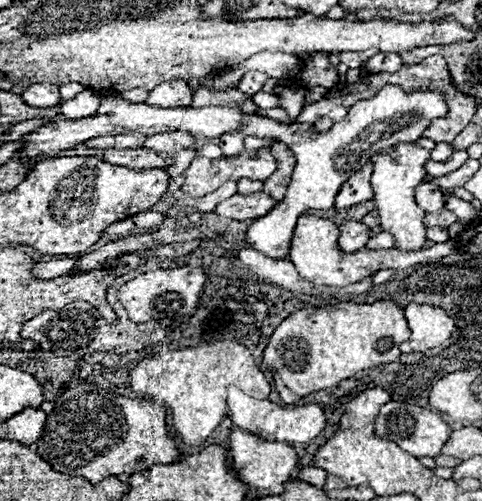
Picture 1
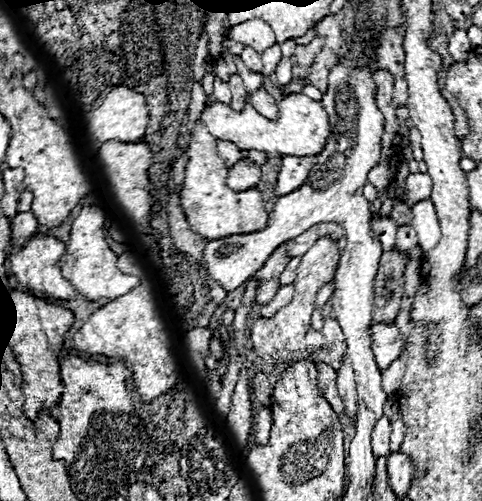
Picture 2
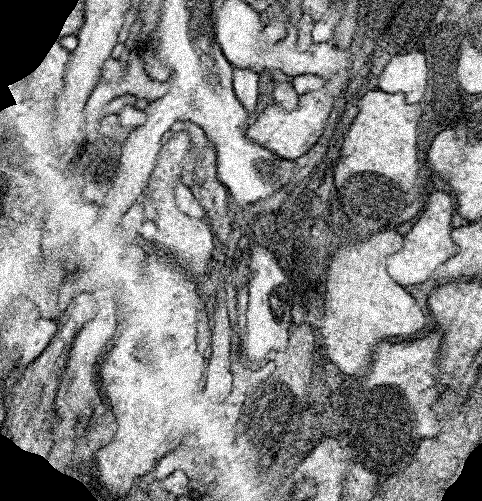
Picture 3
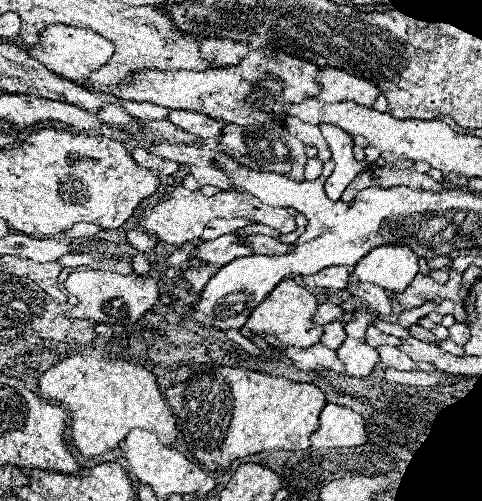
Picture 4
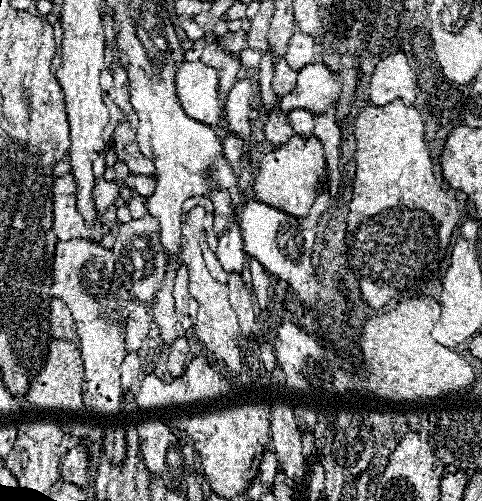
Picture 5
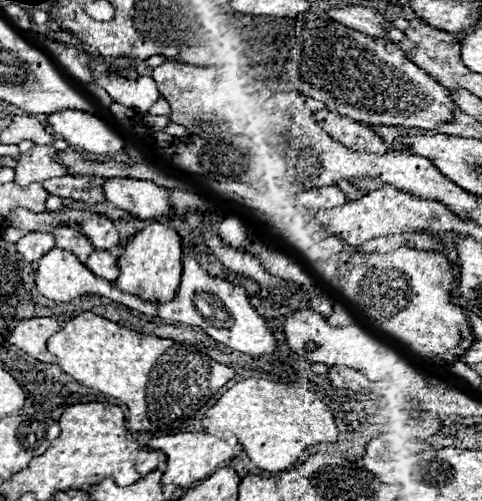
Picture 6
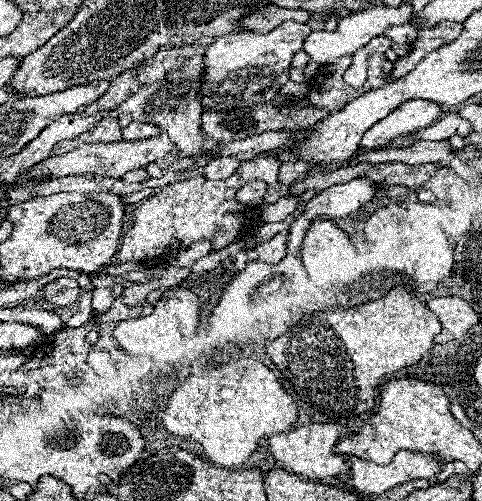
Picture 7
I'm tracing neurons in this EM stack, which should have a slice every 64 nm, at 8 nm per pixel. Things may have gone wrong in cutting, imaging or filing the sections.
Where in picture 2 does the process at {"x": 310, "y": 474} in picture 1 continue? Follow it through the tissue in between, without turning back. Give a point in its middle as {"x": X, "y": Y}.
{"x": 24, "y": 227}

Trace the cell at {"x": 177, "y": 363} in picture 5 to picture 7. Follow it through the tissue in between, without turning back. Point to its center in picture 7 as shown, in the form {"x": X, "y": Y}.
{"x": 140, "y": 175}

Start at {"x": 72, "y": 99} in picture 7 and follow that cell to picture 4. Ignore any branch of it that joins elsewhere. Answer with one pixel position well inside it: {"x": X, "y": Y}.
{"x": 71, "y": 53}

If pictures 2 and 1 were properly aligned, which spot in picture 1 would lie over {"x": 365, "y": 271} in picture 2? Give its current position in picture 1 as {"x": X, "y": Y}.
{"x": 243, "y": 116}

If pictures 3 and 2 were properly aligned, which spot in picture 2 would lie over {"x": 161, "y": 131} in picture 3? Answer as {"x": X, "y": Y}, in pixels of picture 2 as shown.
{"x": 350, "y": 234}

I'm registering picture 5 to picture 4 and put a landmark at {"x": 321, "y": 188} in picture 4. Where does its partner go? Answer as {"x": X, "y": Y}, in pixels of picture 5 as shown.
{"x": 152, "y": 197}

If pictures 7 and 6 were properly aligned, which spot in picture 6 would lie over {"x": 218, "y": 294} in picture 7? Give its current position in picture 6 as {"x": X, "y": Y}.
{"x": 268, "y": 317}

